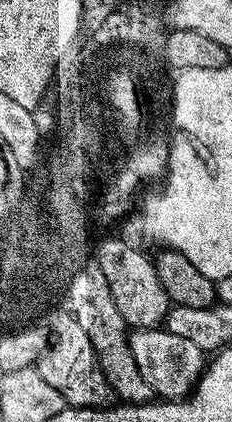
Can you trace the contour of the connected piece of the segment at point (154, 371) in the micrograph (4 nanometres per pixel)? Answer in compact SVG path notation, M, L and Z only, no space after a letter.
M163 329L133 330L128 335L128 348L134 357L134 365L138 365L138 373L142 373L142 377L146 377L146 385L150 385L150 389L164 401L180 401L191 395L192 388L196 386L196 382L206 370L206 352L198 349L198 345L194 345L194 341L178 337Z

